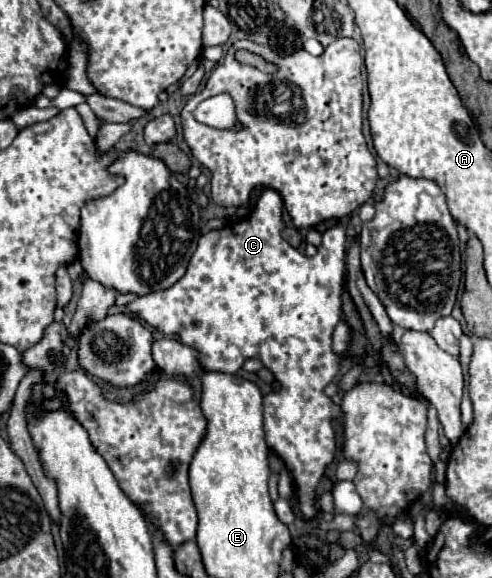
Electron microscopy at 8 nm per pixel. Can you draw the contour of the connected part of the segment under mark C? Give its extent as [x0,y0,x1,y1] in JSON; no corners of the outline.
[125,190,347,518]

